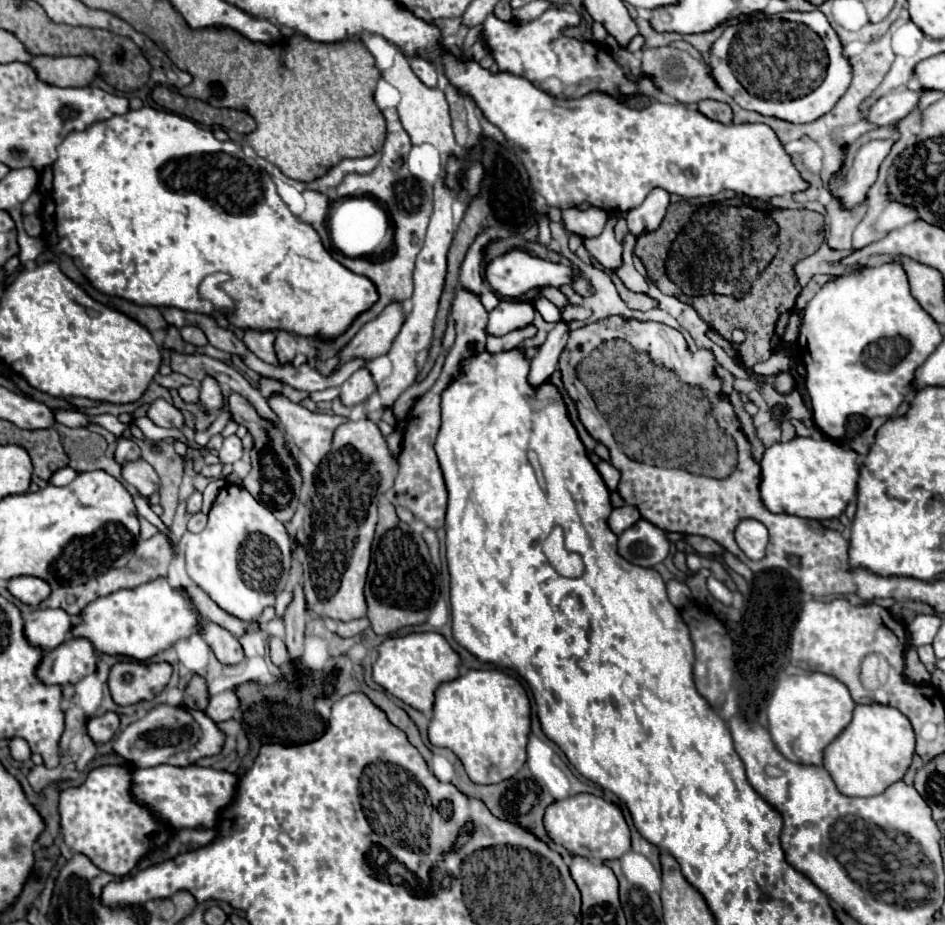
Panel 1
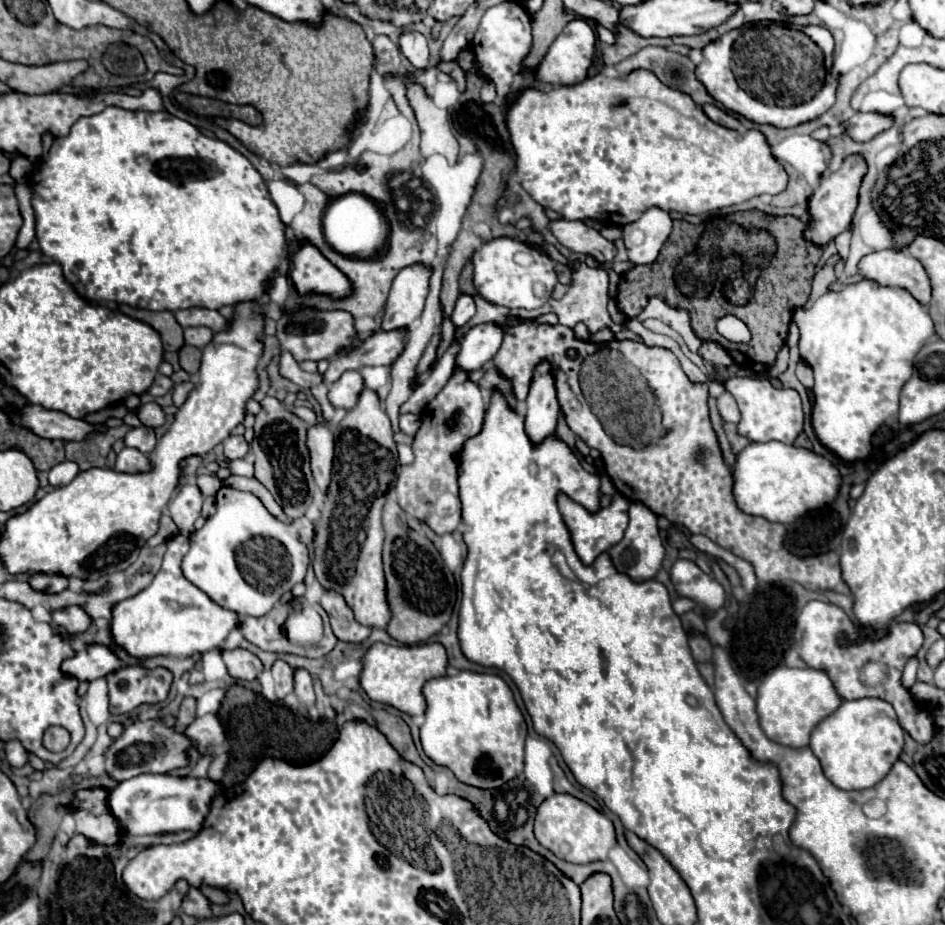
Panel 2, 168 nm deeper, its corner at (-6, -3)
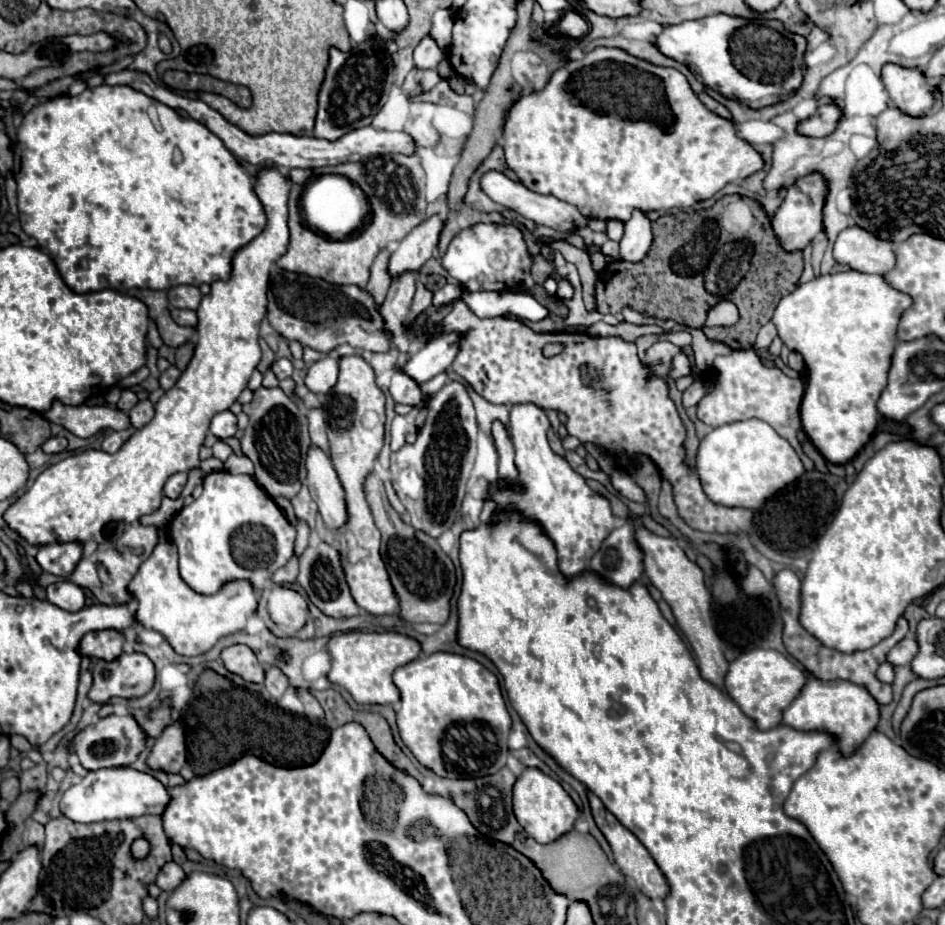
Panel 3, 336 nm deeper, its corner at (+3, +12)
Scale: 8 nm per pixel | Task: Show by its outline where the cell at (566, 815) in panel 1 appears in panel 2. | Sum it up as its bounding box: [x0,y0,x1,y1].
[534,794,616,864]

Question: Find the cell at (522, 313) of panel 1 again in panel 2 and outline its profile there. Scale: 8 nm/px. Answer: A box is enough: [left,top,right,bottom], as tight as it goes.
[456,322,504,372]

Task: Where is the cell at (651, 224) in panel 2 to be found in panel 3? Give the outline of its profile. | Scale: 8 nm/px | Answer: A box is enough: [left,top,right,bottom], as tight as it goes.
[619,211,651,261]

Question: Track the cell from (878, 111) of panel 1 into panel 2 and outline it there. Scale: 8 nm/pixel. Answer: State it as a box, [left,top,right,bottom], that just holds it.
[846,112,894,142]

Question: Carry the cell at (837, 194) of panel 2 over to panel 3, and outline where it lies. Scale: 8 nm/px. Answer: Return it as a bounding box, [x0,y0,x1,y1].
[771,173,827,251]

